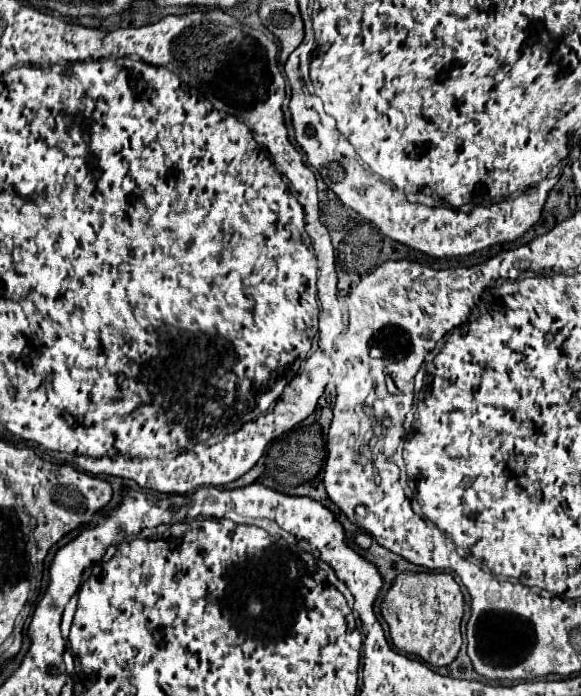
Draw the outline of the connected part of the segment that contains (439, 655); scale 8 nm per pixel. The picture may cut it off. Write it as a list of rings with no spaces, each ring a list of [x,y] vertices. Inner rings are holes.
[[[403,572],[389,586],[381,602],[381,616],[389,624],[389,636],[395,648],[415,654],[433,666],[447,666],[461,648],[463,594],[459,584],[447,572]]]

